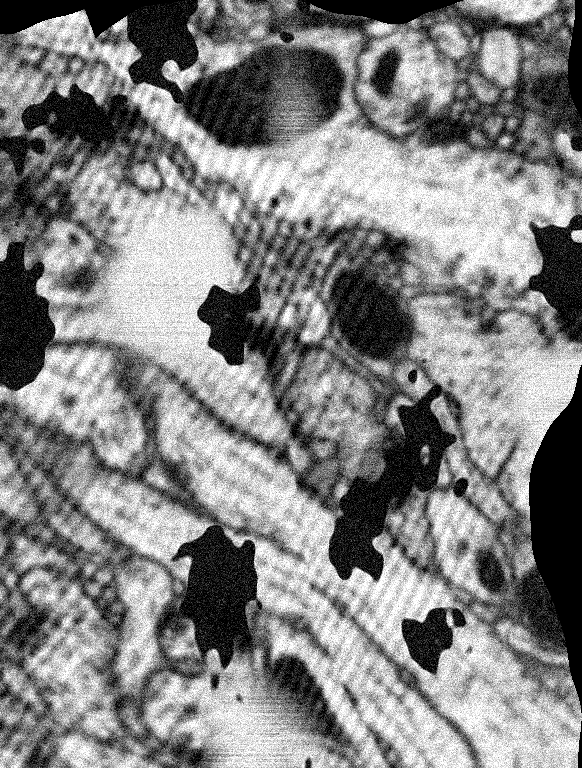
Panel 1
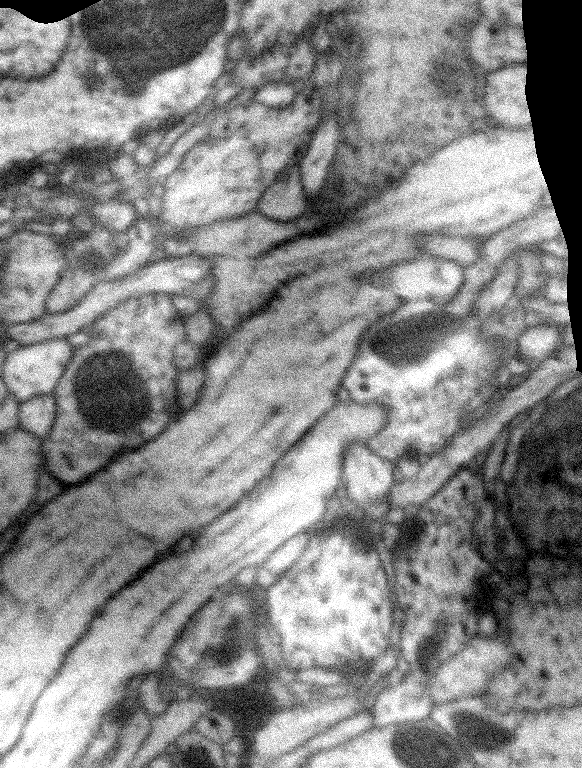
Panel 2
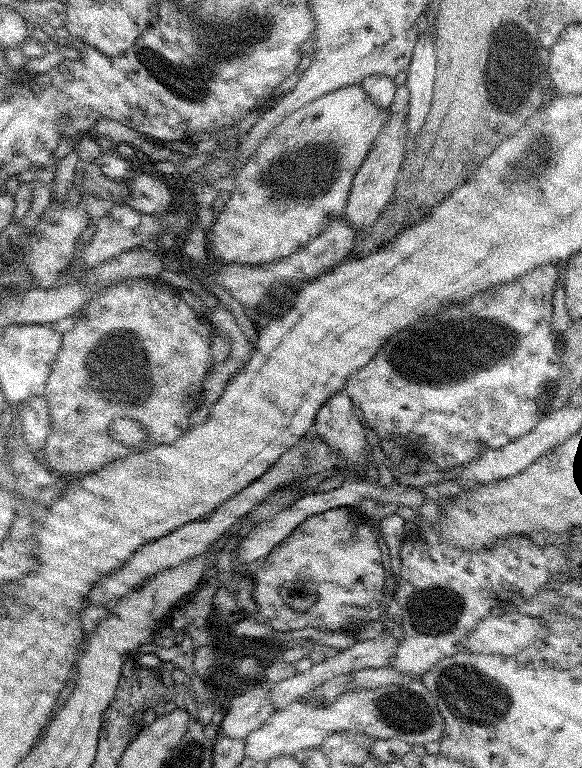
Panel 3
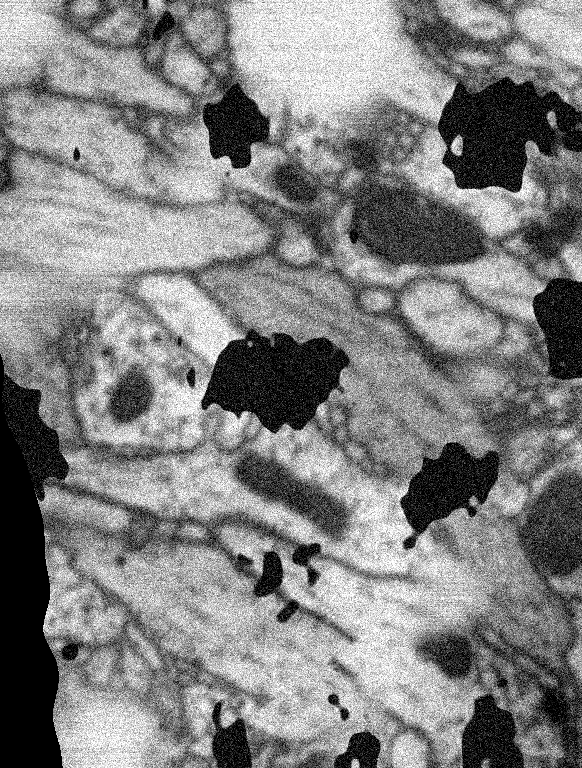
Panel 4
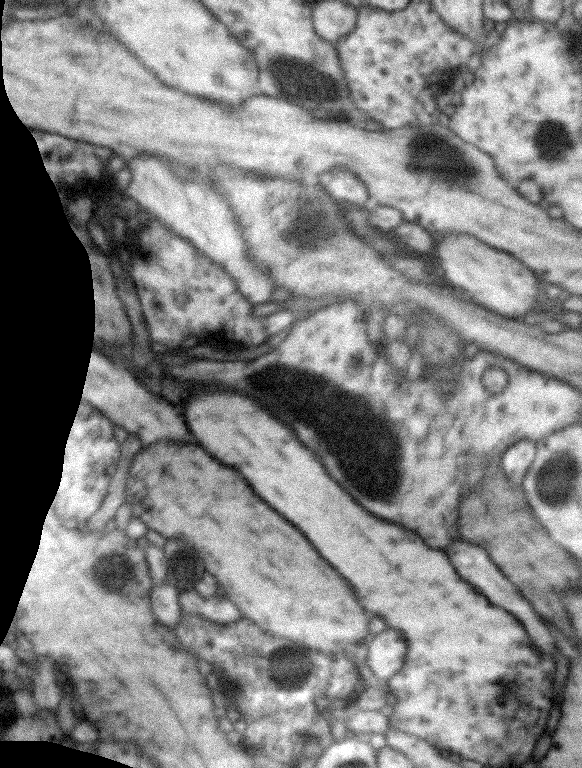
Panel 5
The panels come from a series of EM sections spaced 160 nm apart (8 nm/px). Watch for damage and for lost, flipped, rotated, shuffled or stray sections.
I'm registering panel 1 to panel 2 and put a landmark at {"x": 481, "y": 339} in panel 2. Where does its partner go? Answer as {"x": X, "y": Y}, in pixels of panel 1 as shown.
{"x": 25, "y": 450}

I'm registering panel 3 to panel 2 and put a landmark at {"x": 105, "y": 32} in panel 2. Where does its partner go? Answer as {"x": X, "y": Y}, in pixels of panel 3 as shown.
{"x": 174, "y": 25}

